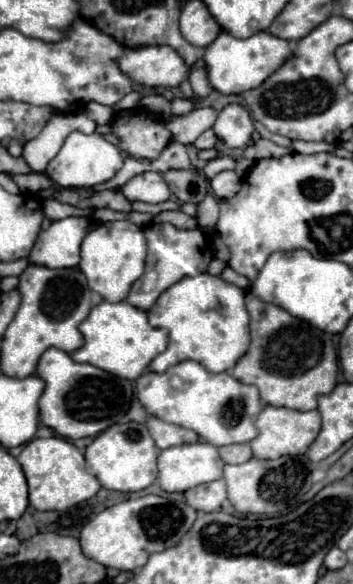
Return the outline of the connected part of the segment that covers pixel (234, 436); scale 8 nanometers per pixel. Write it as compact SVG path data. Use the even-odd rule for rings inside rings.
M186 360L164 374L146 372L136 380L138 398L148 414L168 420L170 424L180 424L182 428L194 430L204 442L214 446L242 444L248 442L254 434L256 416L262 410L258 388L252 384L240 384L228 372L212 374L202 364ZM172 378L182 382L182 386L174 386Z

